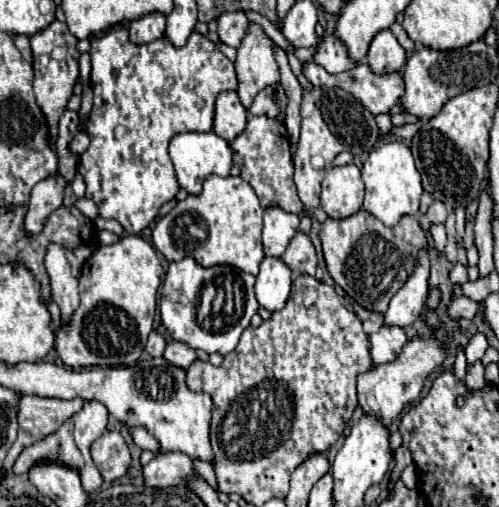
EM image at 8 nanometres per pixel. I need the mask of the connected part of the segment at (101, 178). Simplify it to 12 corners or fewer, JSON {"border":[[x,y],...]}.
{"border":[[191,32],[91,42],[89,148],[99,216],[141,234],[175,198],[167,146],[209,132],[237,88]]}

